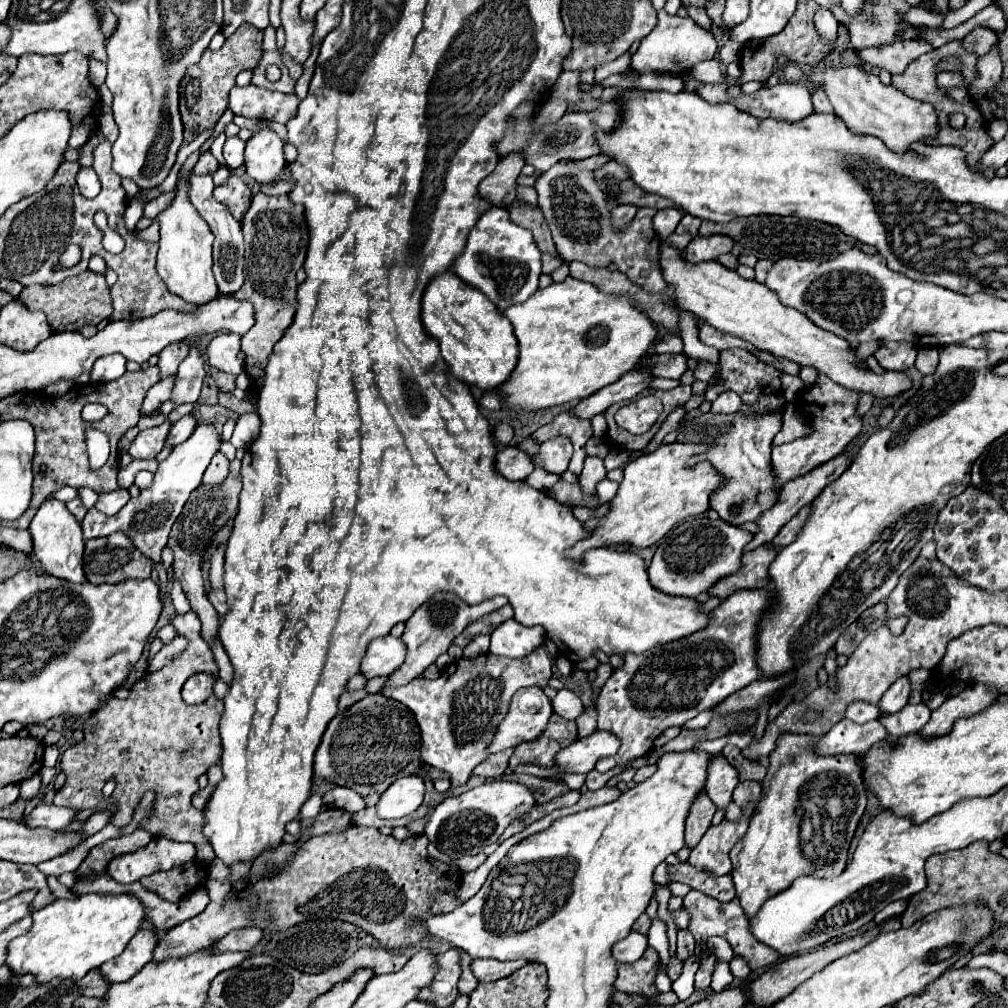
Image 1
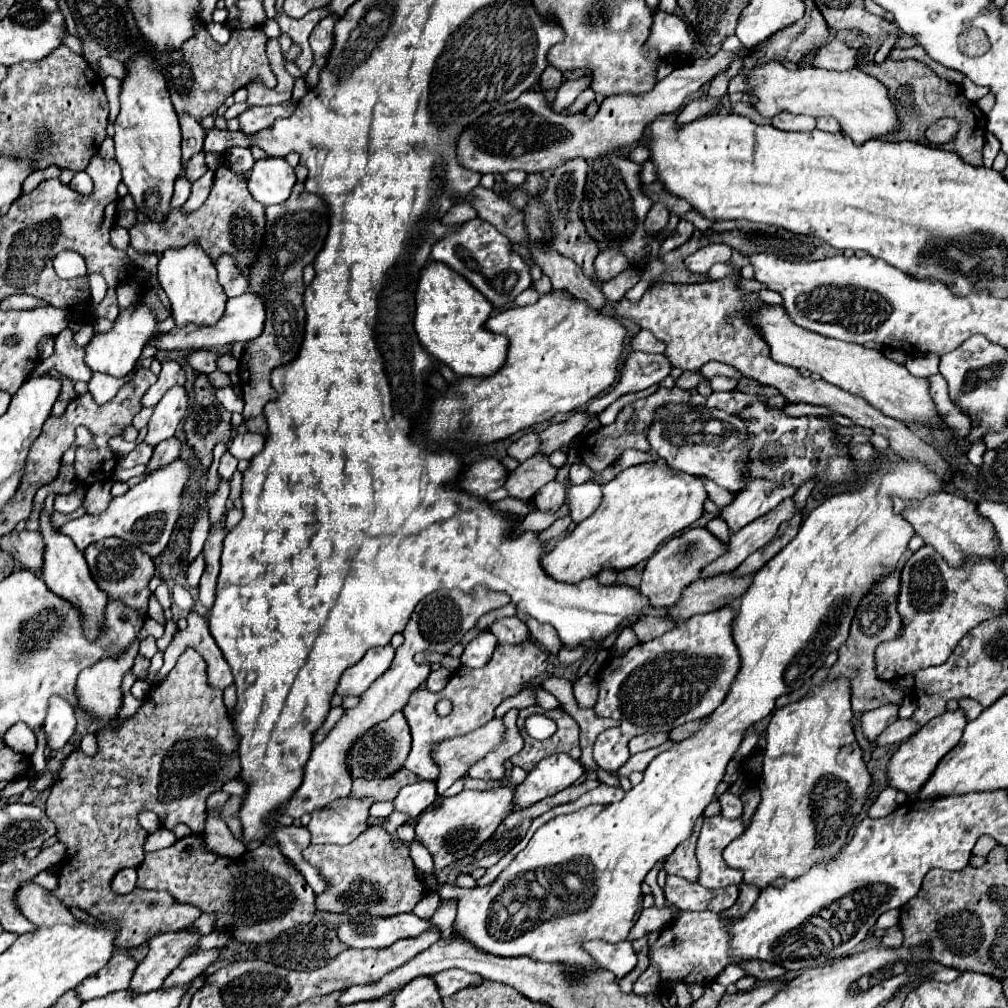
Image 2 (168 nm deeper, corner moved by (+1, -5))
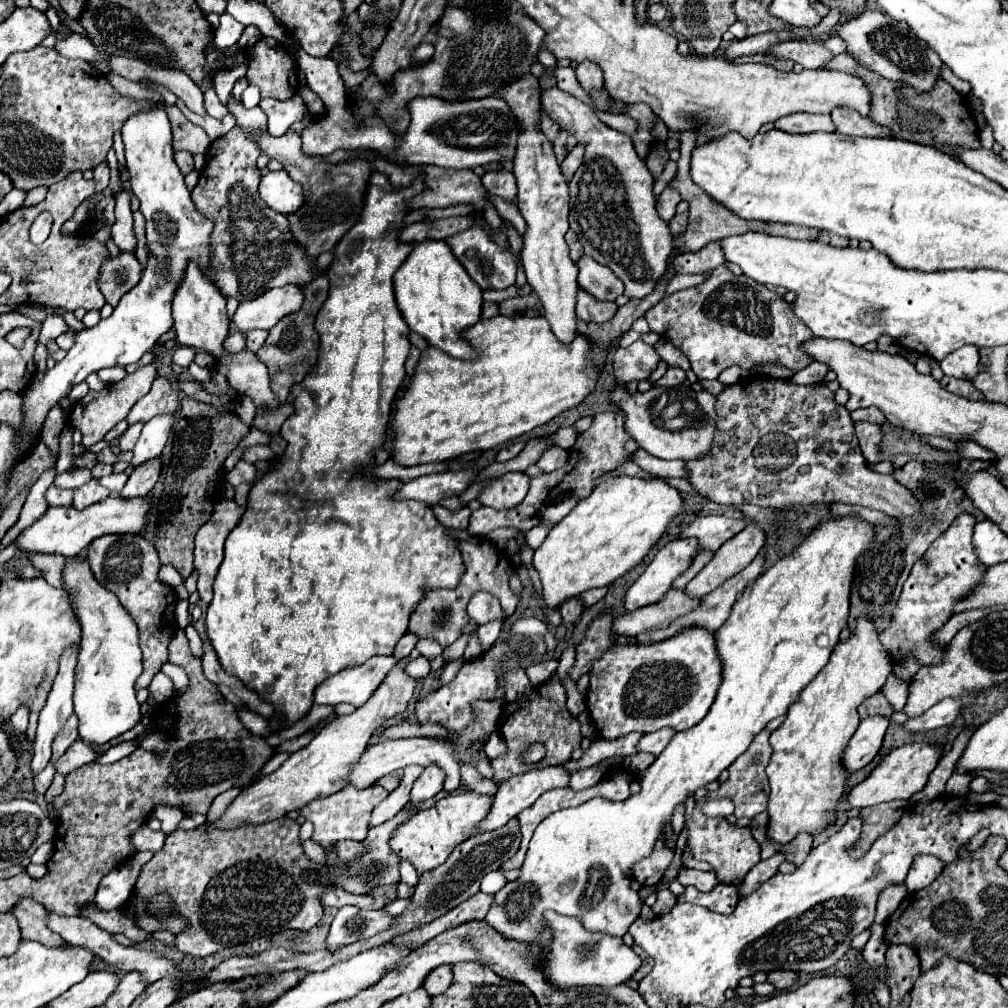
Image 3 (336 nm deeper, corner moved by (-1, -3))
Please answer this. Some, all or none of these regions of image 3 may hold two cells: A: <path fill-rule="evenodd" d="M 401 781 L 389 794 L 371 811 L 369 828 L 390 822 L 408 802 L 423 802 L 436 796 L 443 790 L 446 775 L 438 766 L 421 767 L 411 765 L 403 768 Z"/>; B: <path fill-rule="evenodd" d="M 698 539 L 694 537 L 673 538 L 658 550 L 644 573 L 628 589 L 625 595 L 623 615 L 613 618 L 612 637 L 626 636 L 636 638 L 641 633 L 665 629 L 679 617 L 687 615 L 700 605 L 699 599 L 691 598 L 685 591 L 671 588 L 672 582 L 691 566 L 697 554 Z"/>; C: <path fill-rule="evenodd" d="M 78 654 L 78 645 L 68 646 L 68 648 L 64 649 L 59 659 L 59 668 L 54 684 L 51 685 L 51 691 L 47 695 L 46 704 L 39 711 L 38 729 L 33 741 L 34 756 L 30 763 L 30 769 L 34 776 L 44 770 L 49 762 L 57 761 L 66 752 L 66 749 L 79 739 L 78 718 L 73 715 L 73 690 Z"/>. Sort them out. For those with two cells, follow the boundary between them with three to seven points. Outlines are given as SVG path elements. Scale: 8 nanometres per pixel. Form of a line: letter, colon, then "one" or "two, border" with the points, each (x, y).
A: two, border (425, 768), (411, 786), (411, 800)
B: two, border (671, 588), (657, 602), (625, 612)
C: two, border (72, 715), (66, 720), (51, 742), (50, 758), (52, 760)

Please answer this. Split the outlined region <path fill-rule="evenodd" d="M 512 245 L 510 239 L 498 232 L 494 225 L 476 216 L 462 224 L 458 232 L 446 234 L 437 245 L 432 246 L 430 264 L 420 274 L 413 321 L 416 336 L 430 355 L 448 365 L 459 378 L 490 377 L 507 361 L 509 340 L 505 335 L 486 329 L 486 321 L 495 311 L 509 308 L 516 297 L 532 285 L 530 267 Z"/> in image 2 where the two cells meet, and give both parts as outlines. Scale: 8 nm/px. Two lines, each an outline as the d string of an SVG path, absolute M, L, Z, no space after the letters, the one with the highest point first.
M476 216L462 224L458 232L439 239L437 245L431 248L431 260L444 263L464 277L499 311L509 308L516 297L531 287L533 282L528 263L520 253L514 251L512 245L510 239L498 232L494 225Z
M431 260L422 269L416 291L416 311L414 313L414 330L422 347L445 363L456 375L461 377L485 378L500 371L507 361L509 340L505 335L486 329L486 321L495 313L495 307L482 296L464 277L458 275L447 265Z

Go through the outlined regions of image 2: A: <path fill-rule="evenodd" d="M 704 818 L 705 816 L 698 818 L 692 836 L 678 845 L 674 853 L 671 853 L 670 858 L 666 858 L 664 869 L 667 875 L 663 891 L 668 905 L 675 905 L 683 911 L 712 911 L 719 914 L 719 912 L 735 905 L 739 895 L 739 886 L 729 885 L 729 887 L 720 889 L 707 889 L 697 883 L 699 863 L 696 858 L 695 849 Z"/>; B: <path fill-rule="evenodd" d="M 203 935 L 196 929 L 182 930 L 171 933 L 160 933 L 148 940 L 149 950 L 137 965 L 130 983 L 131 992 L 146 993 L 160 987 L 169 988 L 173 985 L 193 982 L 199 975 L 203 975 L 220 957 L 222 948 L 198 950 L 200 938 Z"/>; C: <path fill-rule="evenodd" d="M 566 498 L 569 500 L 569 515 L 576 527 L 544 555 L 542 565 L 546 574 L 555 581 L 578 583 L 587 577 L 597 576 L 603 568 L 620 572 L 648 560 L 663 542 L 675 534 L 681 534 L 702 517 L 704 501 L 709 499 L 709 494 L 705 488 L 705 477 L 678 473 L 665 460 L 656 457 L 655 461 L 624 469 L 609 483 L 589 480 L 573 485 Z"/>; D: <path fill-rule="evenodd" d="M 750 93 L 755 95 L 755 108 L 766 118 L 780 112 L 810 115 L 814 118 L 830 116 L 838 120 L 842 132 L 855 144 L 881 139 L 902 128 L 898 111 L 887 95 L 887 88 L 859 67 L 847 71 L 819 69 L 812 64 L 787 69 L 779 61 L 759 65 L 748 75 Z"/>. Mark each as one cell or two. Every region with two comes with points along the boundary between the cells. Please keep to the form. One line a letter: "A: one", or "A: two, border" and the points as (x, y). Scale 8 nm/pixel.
A: two, border (667, 874), (677, 874), (687, 880), (696, 882)
B: two, border (197, 951), (189, 954), (163, 980), (162, 986)
C: two, border (604, 484), (597, 506), (576, 524)
D: one

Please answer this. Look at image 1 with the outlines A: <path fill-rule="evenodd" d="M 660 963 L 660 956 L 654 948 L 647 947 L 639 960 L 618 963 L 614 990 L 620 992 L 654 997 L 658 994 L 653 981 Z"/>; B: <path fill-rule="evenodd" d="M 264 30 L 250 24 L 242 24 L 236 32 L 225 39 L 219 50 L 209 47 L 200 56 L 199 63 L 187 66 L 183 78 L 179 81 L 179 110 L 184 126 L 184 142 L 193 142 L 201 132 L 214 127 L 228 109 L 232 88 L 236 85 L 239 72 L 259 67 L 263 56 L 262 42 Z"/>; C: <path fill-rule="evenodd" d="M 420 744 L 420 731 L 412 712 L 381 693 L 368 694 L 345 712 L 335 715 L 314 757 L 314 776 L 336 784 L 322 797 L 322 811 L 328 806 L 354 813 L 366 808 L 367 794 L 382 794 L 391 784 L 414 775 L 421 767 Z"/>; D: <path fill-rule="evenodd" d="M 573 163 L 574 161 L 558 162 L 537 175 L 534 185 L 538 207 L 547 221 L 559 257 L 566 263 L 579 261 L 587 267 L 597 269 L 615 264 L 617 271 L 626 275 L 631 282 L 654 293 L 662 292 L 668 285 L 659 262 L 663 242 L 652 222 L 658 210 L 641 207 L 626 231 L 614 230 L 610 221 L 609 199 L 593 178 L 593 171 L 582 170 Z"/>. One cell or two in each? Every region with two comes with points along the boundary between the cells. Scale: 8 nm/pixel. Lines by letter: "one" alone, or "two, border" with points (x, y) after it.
A: one
B: one
C: two, border (336, 786), (352, 788), (364, 797)
D: one

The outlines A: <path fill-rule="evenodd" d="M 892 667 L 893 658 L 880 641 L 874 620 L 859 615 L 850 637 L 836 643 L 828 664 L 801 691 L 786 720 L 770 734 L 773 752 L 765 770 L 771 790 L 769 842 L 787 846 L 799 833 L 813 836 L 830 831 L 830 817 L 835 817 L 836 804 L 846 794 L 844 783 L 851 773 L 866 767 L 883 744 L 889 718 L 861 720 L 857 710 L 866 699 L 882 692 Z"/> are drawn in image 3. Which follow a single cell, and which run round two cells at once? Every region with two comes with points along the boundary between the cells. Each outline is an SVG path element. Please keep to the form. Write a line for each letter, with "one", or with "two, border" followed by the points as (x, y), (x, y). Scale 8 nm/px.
A: two, border (861, 720), (839, 756), (839, 762), (849, 774)

